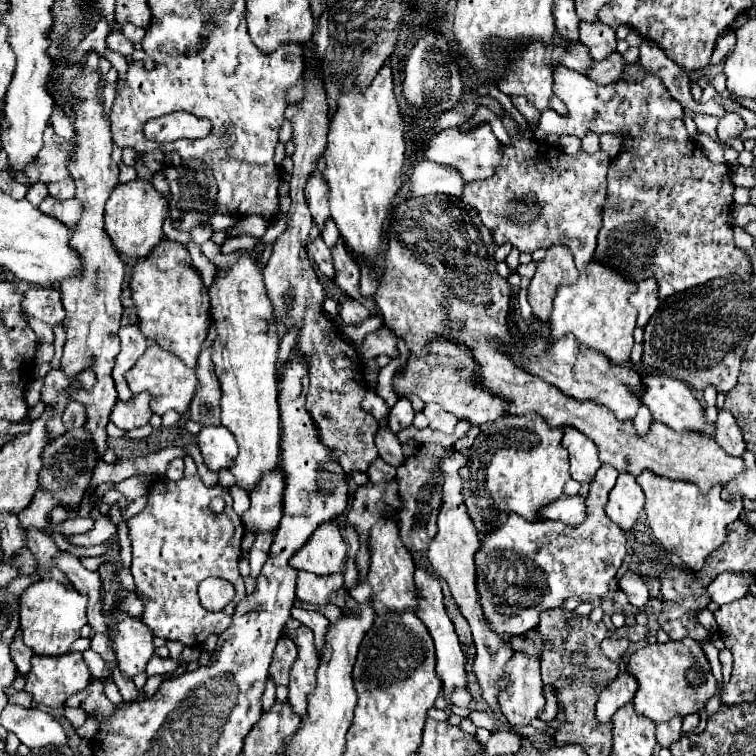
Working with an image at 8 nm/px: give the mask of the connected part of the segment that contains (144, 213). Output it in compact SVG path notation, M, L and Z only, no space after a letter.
M133 180L127 184L119 184L105 206L105 232L111 238L113 246L119 254L127 258L141 260L145 258L161 240L163 240L163 220L169 212L167 198L161 196L151 182L147 180Z

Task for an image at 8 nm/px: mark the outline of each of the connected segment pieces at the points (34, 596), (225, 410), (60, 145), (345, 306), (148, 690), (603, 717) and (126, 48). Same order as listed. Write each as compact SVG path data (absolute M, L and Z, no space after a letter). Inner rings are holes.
M51 578L33 582L27 590L23 590L23 594L19 596L19 604L23 642L39 656L65 654L71 644L81 636L81 628L87 624L87 596L79 594L77 590L69 590L61 582L55 582Z
M241 256L237 266L217 270L217 280L209 288L211 316L217 324L217 340L213 342L215 374L221 382L221 424L231 430L239 444L239 454L233 458L231 474L241 486L253 492L263 476L279 466L281 430L277 408L277 322L267 296L261 270L249 258Z
M47 126L45 130L45 146L41 148L41 154L37 154L37 162L25 170L25 174L33 182L57 182L69 178L69 162L73 158L73 142L65 140L55 134L53 126Z
M345 300L339 308L339 314L345 324L361 324L363 320L369 318L369 310L359 302L359 300Z
M161 675L149 676L145 686L139 692L137 701L147 700L151 698L153 694L155 694L156 689L158 689L158 683L161 683L162 677L163 676ZM142 696L148 696L148 697L142 697Z
M619 674L615 680L609 682L609 686L601 692L597 700L597 722L605 724L611 720L611 716L617 712L617 708L625 706L633 700L637 690L637 680L631 674Z
M115 30L115 32L111 32L107 36L107 48L113 50L113 52L119 52L123 56L131 56L133 54L133 44L119 30Z

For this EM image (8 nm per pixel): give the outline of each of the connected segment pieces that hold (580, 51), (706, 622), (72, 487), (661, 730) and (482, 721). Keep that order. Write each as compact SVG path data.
M573 42L573 44L567 48L567 56L561 58L559 64L565 66L565 68L575 70L575 72L579 72L579 74L587 74L587 70L593 68L593 58L591 58L587 46L583 46L581 42Z
M699 610L697 612L697 620L711 632L711 634L717 634L717 622L713 618L713 614L709 610Z
M85 428L69 430L67 434L53 440L49 444L49 448L45 448L43 468L39 474L39 488L51 492L61 504L79 504L85 488L91 482L97 460L99 460L99 456L97 456L91 434Z
M673 718L669 722L657 724L657 742L665 748L669 748L671 744L675 744L681 738L681 718Z
M474 711L469 715L477 727L485 728L494 733L499 730L498 721L487 712Z

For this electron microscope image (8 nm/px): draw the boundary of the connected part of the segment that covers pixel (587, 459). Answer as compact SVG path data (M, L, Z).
M565 426L563 428L563 446L569 450L569 458L571 458L571 478L579 480L579 482L591 482L597 468L601 466L599 456L597 456L597 446L593 444L593 440L589 440L585 434L581 434L579 430Z

